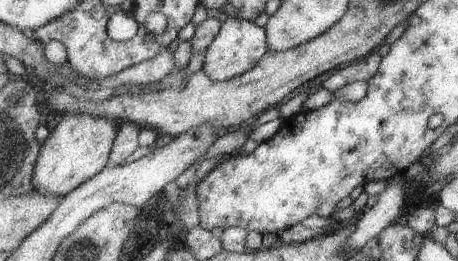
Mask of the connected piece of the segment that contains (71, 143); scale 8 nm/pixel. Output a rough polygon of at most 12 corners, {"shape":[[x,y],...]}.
{"shape":[[65,114],[35,190],[70,194],[109,164],[121,123]]}

